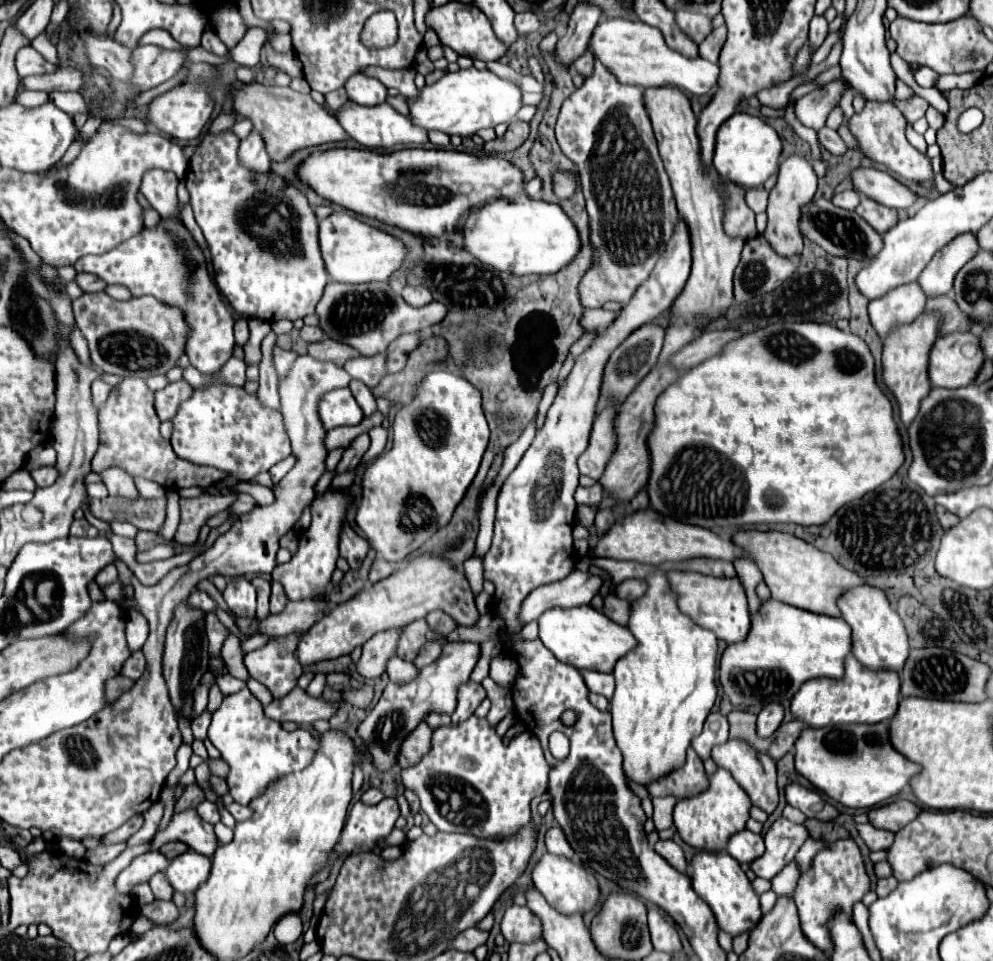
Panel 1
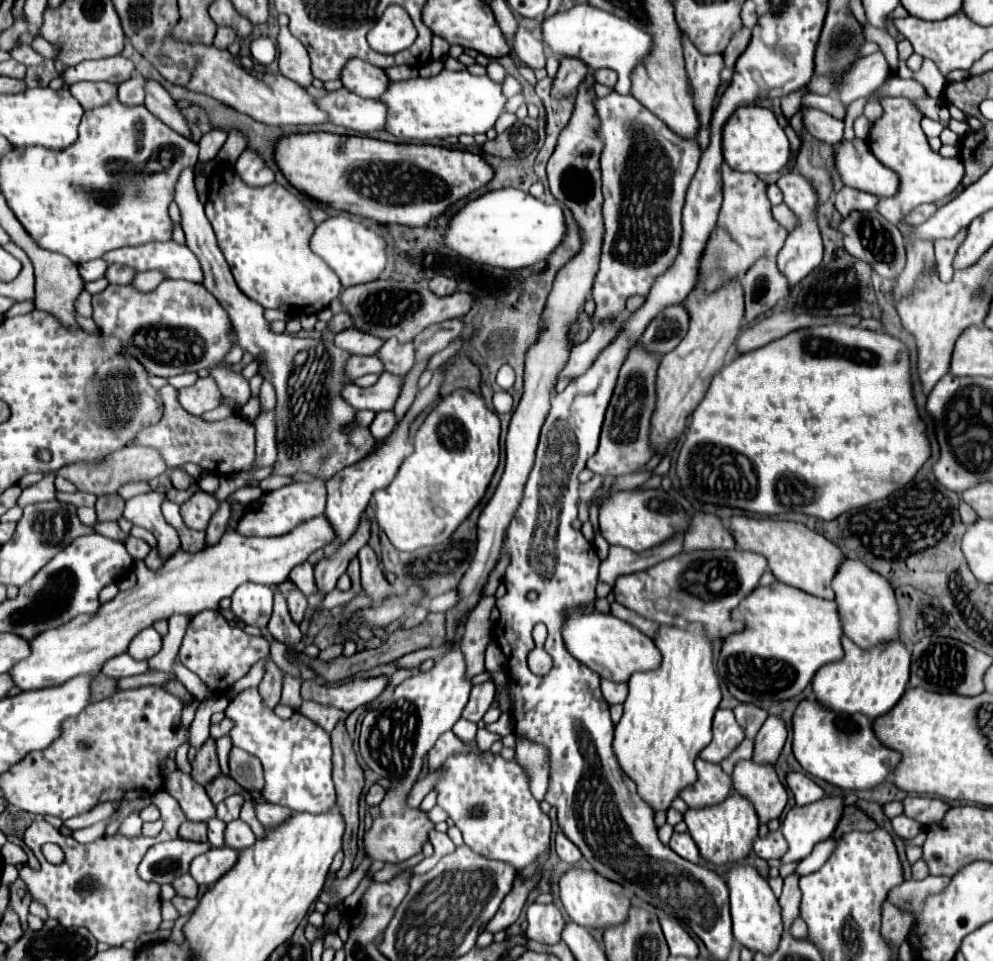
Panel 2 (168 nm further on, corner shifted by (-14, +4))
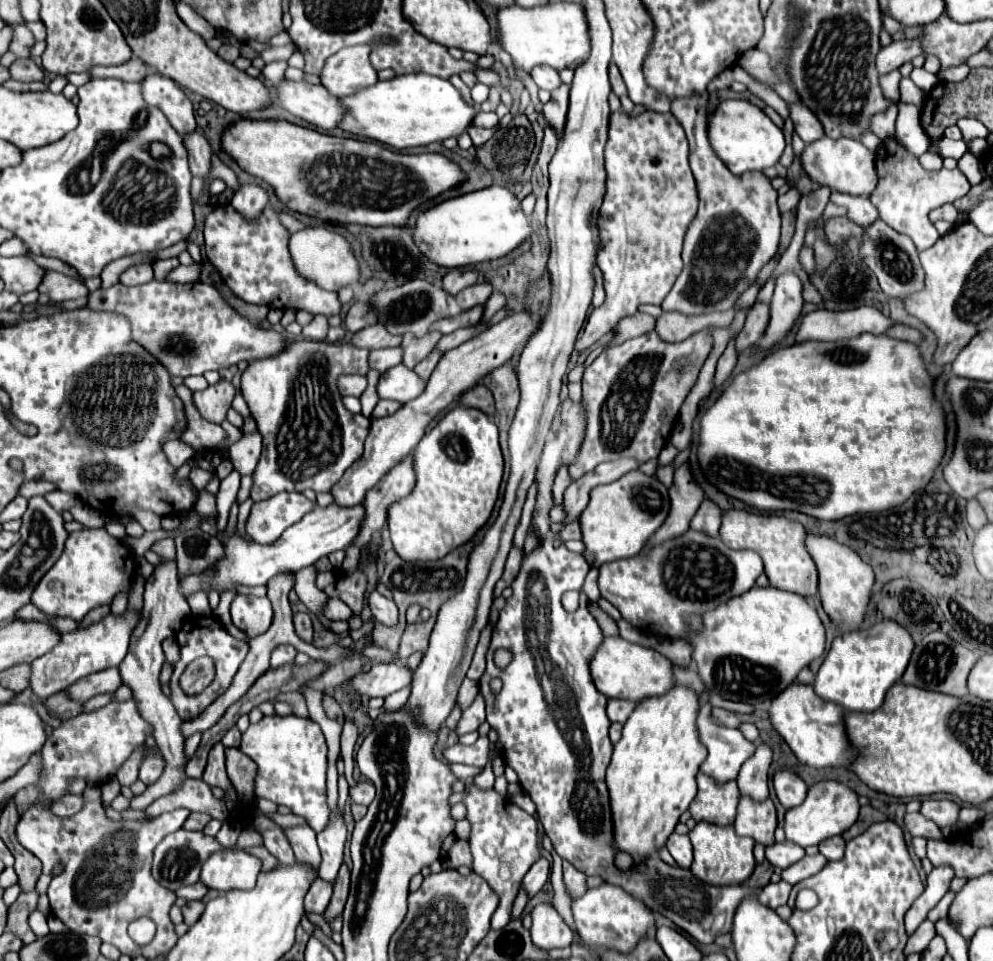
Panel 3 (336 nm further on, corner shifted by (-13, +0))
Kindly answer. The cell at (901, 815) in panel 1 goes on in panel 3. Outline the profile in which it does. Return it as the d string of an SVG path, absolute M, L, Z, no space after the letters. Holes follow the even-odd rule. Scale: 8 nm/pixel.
M923 800L919 812L933 820L939 828L943 826L955 826L955 828L963 828L969 830L971 826L963 826L957 822L957 814L959 814L959 806L951 800Z

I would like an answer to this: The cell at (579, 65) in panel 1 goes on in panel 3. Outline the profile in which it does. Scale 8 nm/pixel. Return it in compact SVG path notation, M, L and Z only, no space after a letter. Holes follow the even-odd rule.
M611 62L611 64L609 64L609 80L611 80L611 88L613 88L613 92L615 92L617 96L627 94L625 82L623 82L623 78L621 78L619 68L617 68L617 64L615 64L615 62Z

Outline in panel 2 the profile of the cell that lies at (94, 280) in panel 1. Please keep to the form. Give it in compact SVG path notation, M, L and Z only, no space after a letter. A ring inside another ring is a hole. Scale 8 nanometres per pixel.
M112 264L106 272L106 278L110 284L132 284L134 276L136 276L136 272L124 264Z

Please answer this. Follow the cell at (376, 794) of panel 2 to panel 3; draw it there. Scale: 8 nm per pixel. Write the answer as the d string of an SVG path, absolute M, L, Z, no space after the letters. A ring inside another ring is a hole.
M359 782L357 786L349 788L349 796L355 804L363 804L369 806L375 798L375 786L371 782Z

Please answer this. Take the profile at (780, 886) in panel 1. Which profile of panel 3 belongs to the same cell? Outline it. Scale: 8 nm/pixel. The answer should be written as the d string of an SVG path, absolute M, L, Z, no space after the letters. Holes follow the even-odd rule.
M833 836L829 840L823 840L819 844L819 852L827 858L827 860L839 860L845 854L845 840L841 836Z

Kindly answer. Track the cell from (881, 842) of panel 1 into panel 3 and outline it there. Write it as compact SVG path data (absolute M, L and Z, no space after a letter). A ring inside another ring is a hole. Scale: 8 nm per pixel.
M915 812L915 814L905 814L905 828L909 830L911 836L923 836L923 838L943 840L943 834L941 834L941 830L937 828L937 824L931 822L929 818L923 818L919 812Z

